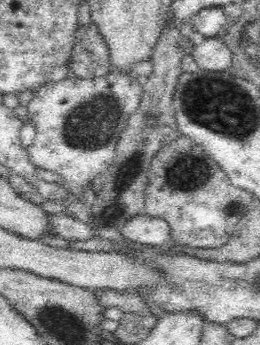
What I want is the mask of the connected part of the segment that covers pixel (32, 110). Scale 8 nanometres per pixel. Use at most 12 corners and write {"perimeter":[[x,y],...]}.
{"perimeter":[[135,73],[33,92],[27,147],[81,199],[144,95]]}

